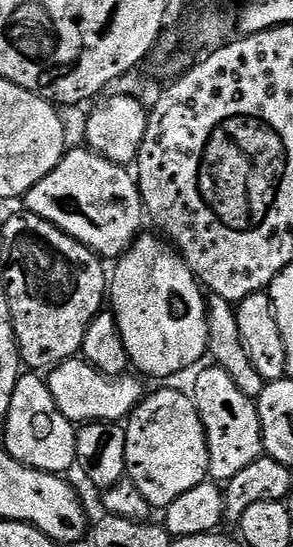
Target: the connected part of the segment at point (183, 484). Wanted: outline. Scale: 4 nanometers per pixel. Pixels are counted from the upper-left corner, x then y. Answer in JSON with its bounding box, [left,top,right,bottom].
[125,387,209,509]

